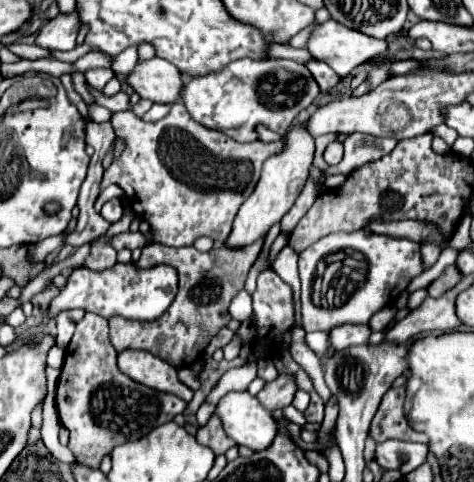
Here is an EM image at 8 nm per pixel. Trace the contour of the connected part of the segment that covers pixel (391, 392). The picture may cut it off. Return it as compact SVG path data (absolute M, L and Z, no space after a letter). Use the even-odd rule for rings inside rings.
M405 386L389 388L385 392L385 398L381 400L381 406L371 422L371 434L369 434L377 444L391 440L391 438L427 444L425 434L419 434L409 428L403 416L403 398L405 398Z

